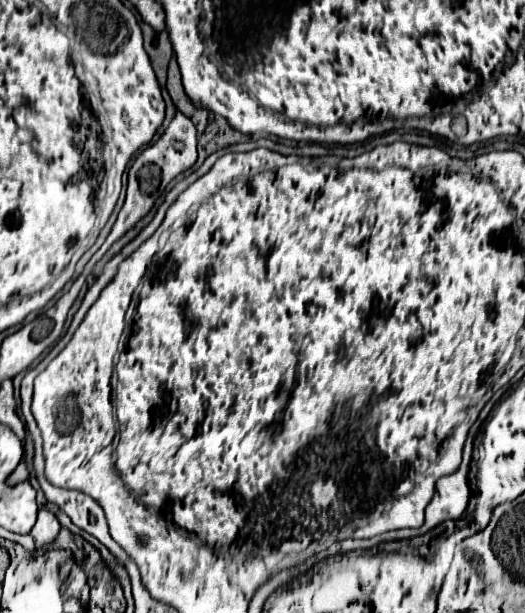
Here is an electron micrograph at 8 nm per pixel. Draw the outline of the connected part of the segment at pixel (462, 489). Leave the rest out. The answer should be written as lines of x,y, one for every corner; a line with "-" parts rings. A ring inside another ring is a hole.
468,460
450,476
444,476
436,484
436,492
432,502
426,506
426,522
418,530
392,530
386,534
380,534
374,540
360,540
354,542
354,548
372,548
378,542
388,540
402,540
402,538
414,538
422,536
428,530
436,528
444,520
458,520
470,502
470,488
468,488
-
360,544
360,546
358,546

